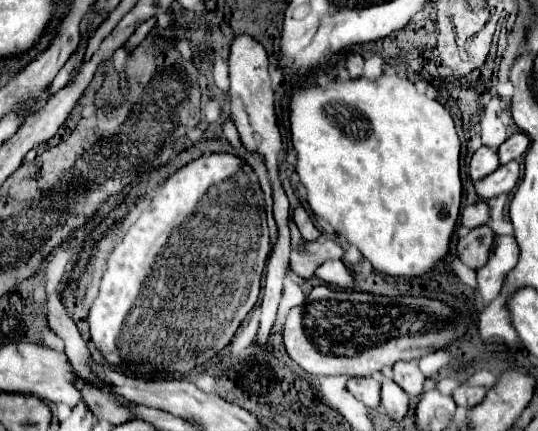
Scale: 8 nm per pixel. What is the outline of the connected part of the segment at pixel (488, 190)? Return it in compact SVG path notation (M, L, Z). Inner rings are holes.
M510 161L506 165L500 165L488 177L476 181L474 187L480 199L492 199L492 197L498 197L500 193L510 193L516 187L518 177L520 177L520 163Z

